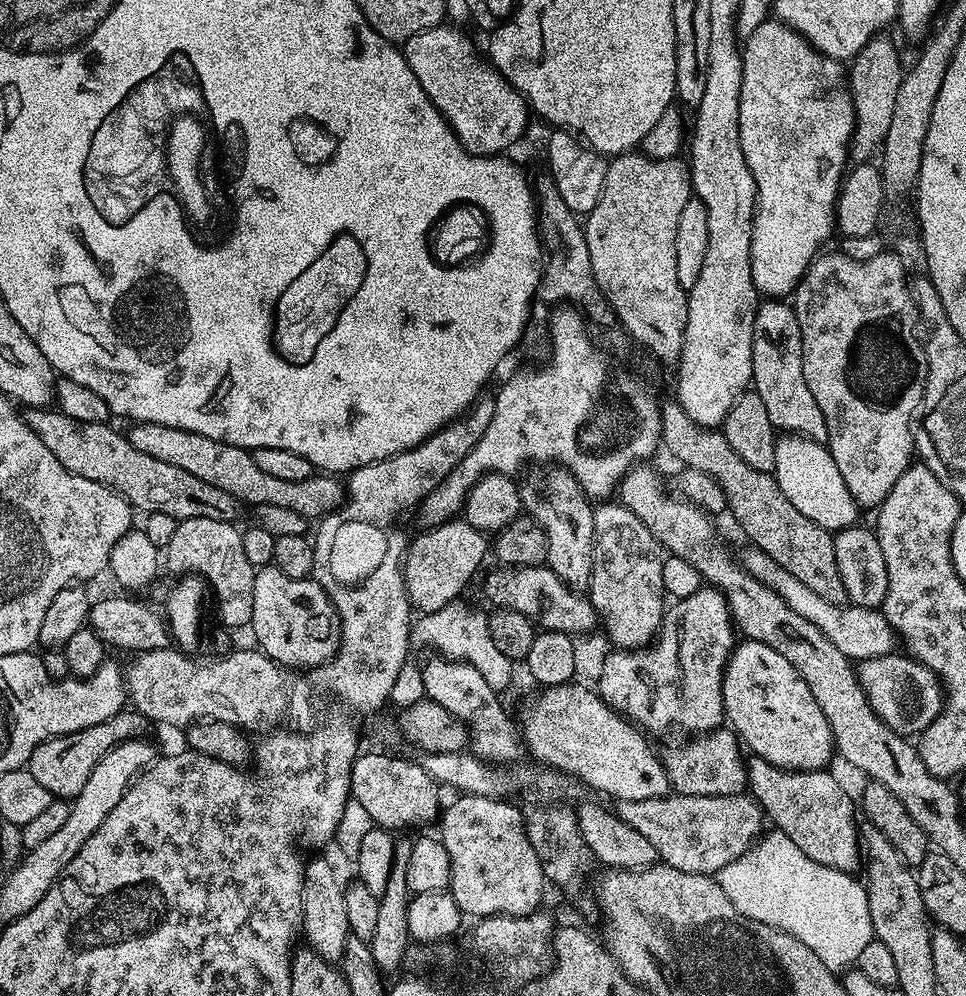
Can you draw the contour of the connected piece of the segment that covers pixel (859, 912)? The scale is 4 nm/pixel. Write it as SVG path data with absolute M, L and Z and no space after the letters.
M778 830L765 831L755 845L746 850L746 854L722 866L718 879L722 890L726 890L726 898L734 902L734 910L746 918L754 918L798 938L798 942L810 946L810 950L814 950L814 954L818 954L818 958L822 958L822 962L830 969L844 970L855 965L866 942L874 938L867 887L861 881L859 884L853 873L840 872L814 862L814 858L806 858L806 854L802 854L802 850L798 850L798 846L794 846L794 842L790 842L790 838Z

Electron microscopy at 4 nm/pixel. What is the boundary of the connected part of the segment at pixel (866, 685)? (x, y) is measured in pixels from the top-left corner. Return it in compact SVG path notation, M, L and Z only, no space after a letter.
M907 654L859 661L856 676L874 714L878 714L878 718L882 718L882 722L886 722L886 726L895 732L903 733L904 727L916 728L915 730L928 728L944 708L946 693L940 677Z

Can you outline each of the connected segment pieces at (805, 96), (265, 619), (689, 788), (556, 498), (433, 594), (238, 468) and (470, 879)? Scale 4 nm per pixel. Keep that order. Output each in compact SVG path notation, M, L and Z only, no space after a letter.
M769 18L754 30L743 41L742 55L742 90L738 102L738 130L742 142L742 154L746 158L746 166L750 166L750 174L754 174L756 183L756 217L752 223L752 241L750 242L750 274L756 287L757 293L768 298L784 298L787 294L795 293L800 285L800 279L804 271L812 265L818 253L821 251L820 244L824 244L831 238L836 228L836 199L840 193L841 183L846 175L846 169L850 164L848 146L852 142L852 131L856 125L856 115L852 105L852 92L848 89L846 68L839 60L831 60L828 56L822 56L809 40L804 39L795 28L781 24L775 18Z
M273 566L256 569L254 614L250 632L256 635L257 642L255 641L255 643L258 645L259 651L285 669L309 668L309 670L315 670L327 664L340 649L340 616L333 610L332 603L328 601L328 595L322 590L320 583L311 578L288 578L282 574L281 570Z
M721 726L713 732L693 735L689 740L692 740L689 744L672 748L662 756L673 793L682 796L739 796L748 788L746 756L740 737L731 727Z
M536 466L523 473L524 480L519 481L520 502L523 511L536 520L538 526L544 531L547 544L547 567L562 578L570 587L577 590L587 589L592 573L592 539L594 538L594 504L578 482L559 466Z
M453 518L421 533L421 536L413 538L408 553L402 559L402 571L404 586L408 589L408 603L417 613L423 614L441 610L464 596L464 587L479 570L484 555L489 555L490 540L462 518Z
M136 422L131 425L132 429L127 429L126 435L130 446L134 450L142 450L142 454L150 454L150 458L158 458L161 462L170 462L170 466L179 466L181 470L186 470L194 474L194 478L202 478L202 482L210 482L210 486L218 486L221 490L226 490L241 505L252 504L256 508L262 506L282 506L289 510L294 510L297 514L302 514L310 522L319 521L321 518L333 515L345 503L346 488L343 483L335 480L332 474L314 474L310 478L302 478L302 482L289 482L283 478L273 478L266 474L266 470L261 470L252 457L251 451L238 446L230 446L226 442L218 442L214 438L206 438L206 434L194 434L190 430L178 430L170 426L161 424L145 424Z
M460 794L452 805L443 809L439 817L440 832L438 839L450 854L450 882L447 891L451 892L454 902L458 902L465 917L483 918L486 916L529 916L541 907L546 881L542 862L530 846L530 838L524 829L524 814L518 807L507 804L508 800L494 796L470 796Z

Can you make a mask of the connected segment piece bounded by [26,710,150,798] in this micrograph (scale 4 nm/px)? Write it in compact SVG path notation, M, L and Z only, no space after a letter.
M135 710L119 712L106 718L106 722L98 722L98 726L90 726L86 730L78 730L74 734L66 734L65 736L55 736L42 742L34 750L34 754L30 754L26 765L27 770L41 786L46 786L46 790L53 798L74 798L82 790L82 786L86 786L86 778L90 778L94 766L98 766L98 762L115 744L121 744L123 740L141 739L147 733L144 732L147 728L150 728L150 722L141 712Z

